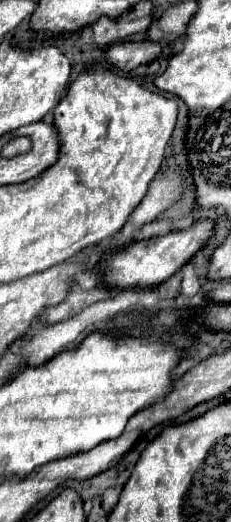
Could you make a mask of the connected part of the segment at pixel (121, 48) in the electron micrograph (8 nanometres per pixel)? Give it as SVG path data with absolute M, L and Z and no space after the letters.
M141 41L141 43L115 43L105 51L105 59L109 65L121 71L133 71L135 67L149 63L161 51L159 43Z

